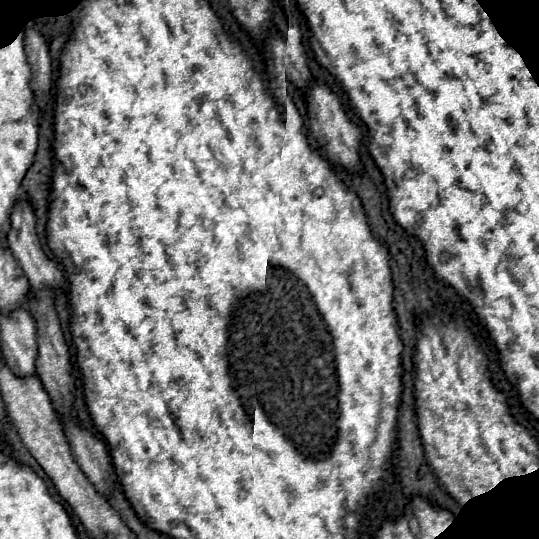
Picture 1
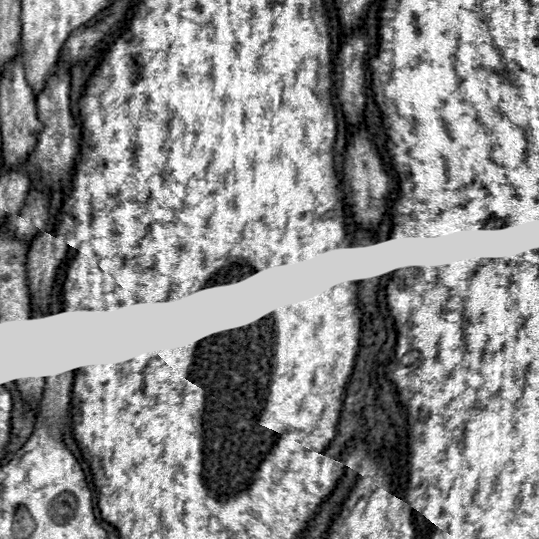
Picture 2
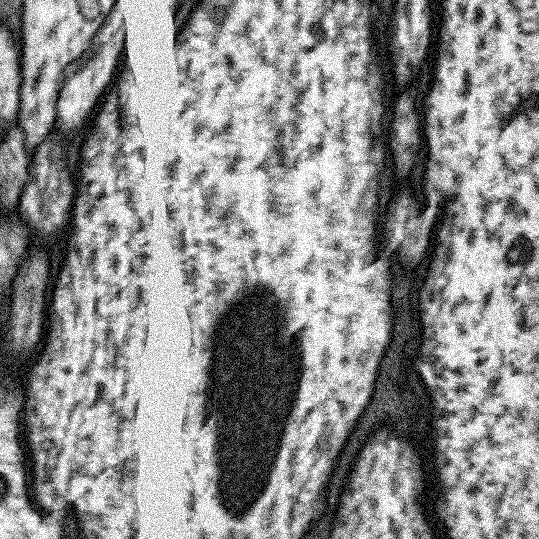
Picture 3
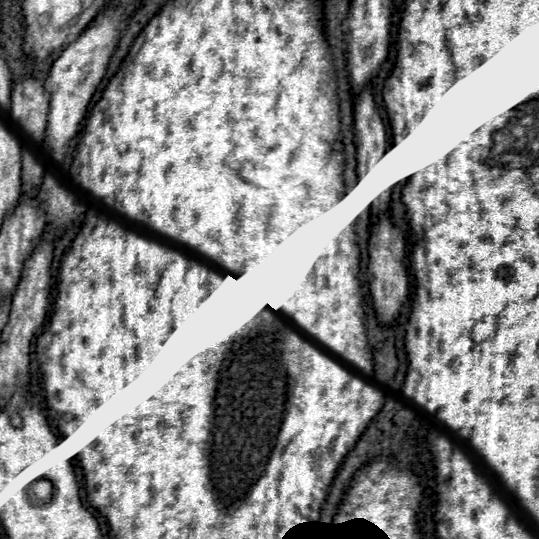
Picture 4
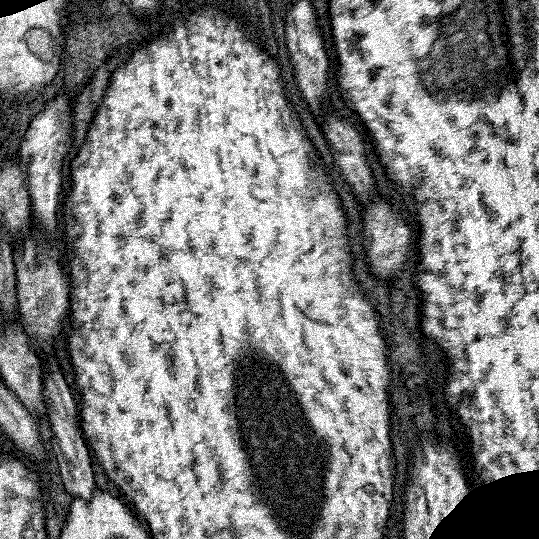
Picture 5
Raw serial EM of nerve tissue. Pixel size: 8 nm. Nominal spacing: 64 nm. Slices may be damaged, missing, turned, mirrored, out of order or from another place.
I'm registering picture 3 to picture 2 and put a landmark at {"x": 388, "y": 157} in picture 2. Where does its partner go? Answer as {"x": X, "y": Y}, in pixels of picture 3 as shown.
{"x": 427, "y": 193}

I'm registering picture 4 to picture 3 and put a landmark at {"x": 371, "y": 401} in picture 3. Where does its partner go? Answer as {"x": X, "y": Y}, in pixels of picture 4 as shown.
{"x": 374, "y": 417}

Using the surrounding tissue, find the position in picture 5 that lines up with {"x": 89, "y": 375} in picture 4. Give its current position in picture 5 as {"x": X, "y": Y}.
{"x": 133, "y": 436}

